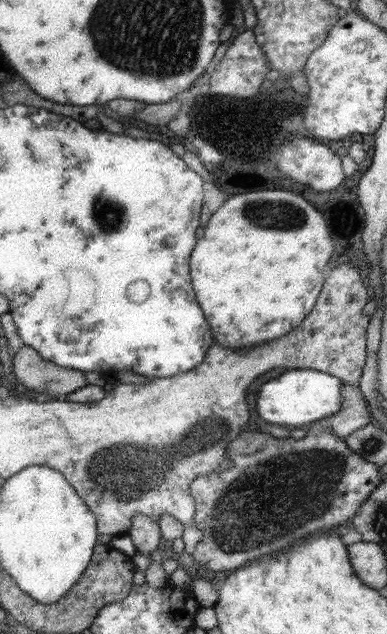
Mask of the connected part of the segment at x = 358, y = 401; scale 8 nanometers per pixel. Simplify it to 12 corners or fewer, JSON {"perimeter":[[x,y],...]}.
{"perimeter":[[343,382],[341,410],[326,424],[345,440],[370,424],[366,400],[358,387]]}

